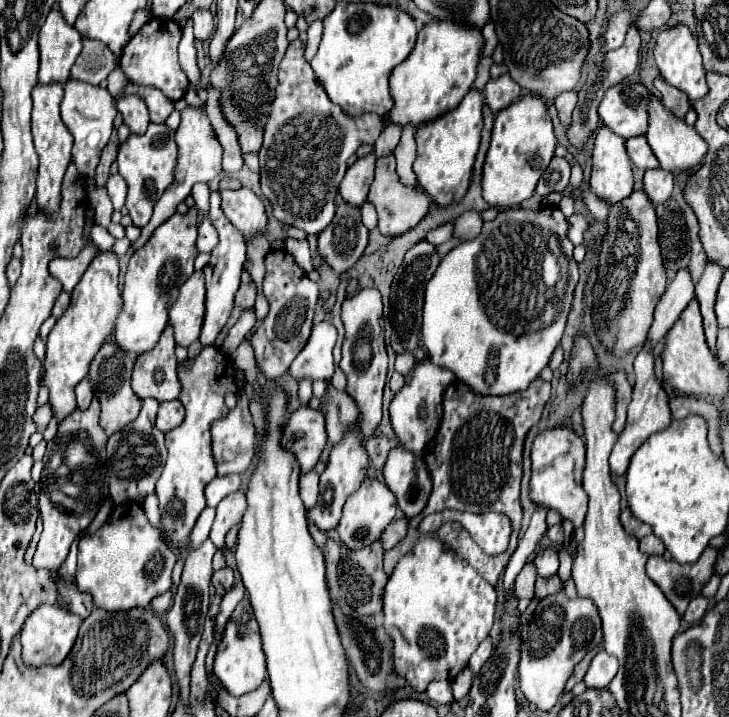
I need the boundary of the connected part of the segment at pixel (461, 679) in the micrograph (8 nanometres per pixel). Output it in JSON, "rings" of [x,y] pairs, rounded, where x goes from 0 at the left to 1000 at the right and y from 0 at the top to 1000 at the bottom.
{"rings":[[[638,930],[638,933],[624,944],[624,950],[621,950],[621,969],[624,969],[627,978],[635,975],[635,972],[643,967],[646,950],[649,950],[649,936],[646,936],[643,930]]]}

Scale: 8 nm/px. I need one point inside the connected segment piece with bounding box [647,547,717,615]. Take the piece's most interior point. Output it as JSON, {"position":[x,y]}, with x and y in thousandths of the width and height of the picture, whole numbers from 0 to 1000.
{"position":[933,813]}

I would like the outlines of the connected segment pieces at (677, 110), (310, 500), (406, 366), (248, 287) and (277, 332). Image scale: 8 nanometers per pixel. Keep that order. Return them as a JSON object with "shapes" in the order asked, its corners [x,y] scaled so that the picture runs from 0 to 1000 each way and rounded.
{"shapes":[[[[901,107],[901,110],[896,113],[896,119],[898,119],[898,124],[904,127],[909,146],[912,146],[915,152],[920,152],[931,166],[937,166],[940,158],[948,152],[942,132],[934,130],[931,124],[926,124],[926,121],[918,121],[907,107]]],[[[424,657],[424,660],[413,662],[410,665],[410,682],[413,682],[413,696],[416,696],[418,707],[427,710],[432,696],[435,696],[435,685],[438,685],[438,660]]],[[[553,492],[553,495],[545,495],[545,503],[542,503],[542,515],[553,523],[558,523],[569,509],[569,501],[564,492]]],[[[336,378],[336,381],[331,384],[331,402],[328,403],[328,410],[324,413],[321,430],[309,456],[295,476],[295,483],[298,485],[305,481],[311,462],[325,449],[333,431],[347,428],[350,411],[353,411],[353,400],[344,395],[344,384]]],[[[377,347],[369,350],[369,356],[364,358],[361,411],[369,420],[369,437],[347,464],[344,478],[358,520],[366,529],[383,529],[388,520],[396,517],[402,501],[424,476],[429,437],[438,417],[438,400],[418,384],[418,378],[407,370],[399,353],[394,353],[391,347]]]]}

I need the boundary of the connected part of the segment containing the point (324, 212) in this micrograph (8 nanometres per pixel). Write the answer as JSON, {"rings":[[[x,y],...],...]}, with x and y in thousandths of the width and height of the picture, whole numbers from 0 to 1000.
{"rings":[[[396,60],[383,88],[377,135],[355,211],[358,266],[372,280],[377,305],[424,328],[440,325],[460,300],[460,272],[476,238],[476,222],[490,205],[514,202],[525,177],[525,163],[514,158],[479,166],[465,146],[457,146],[416,82],[416,60]]]}

